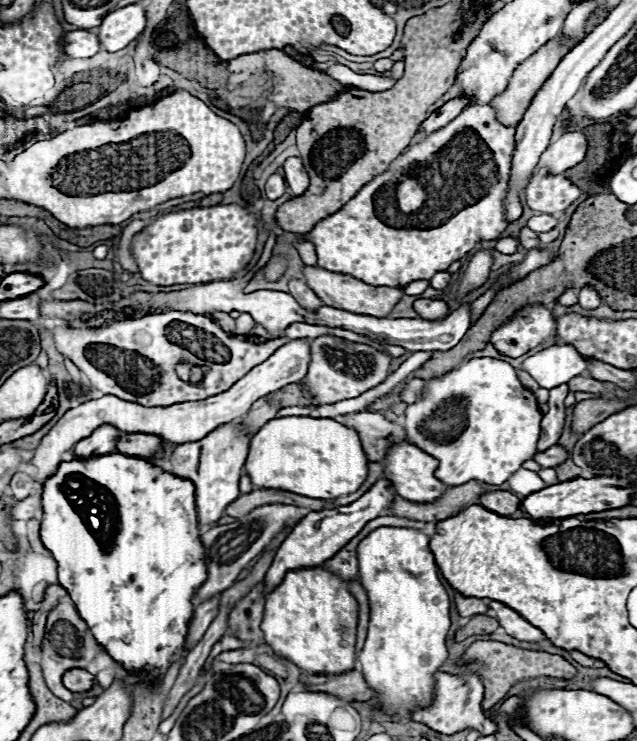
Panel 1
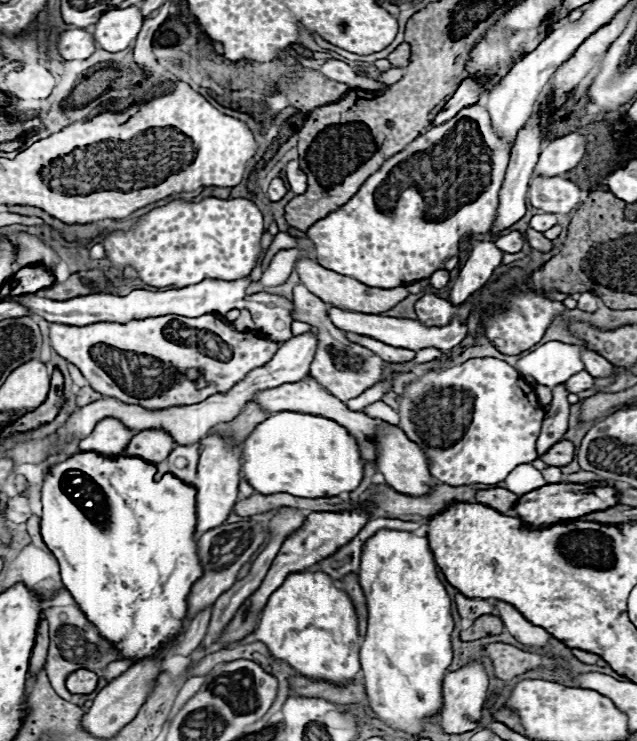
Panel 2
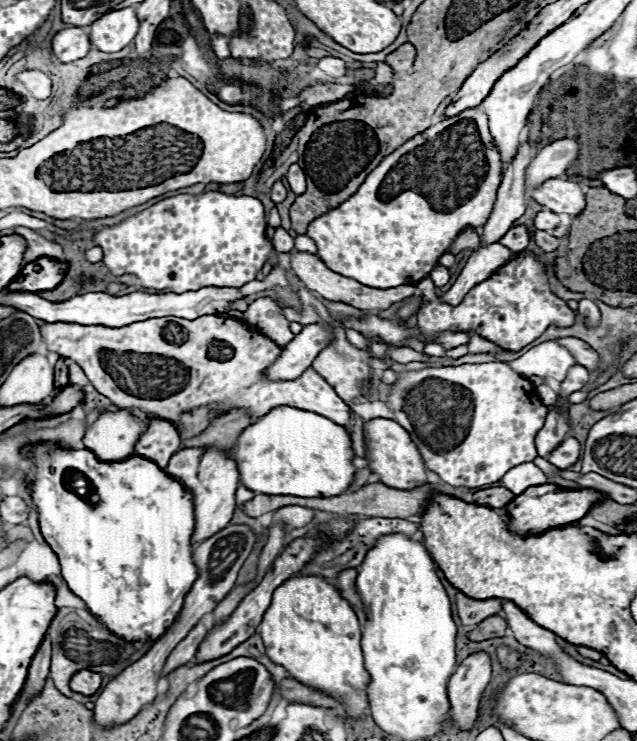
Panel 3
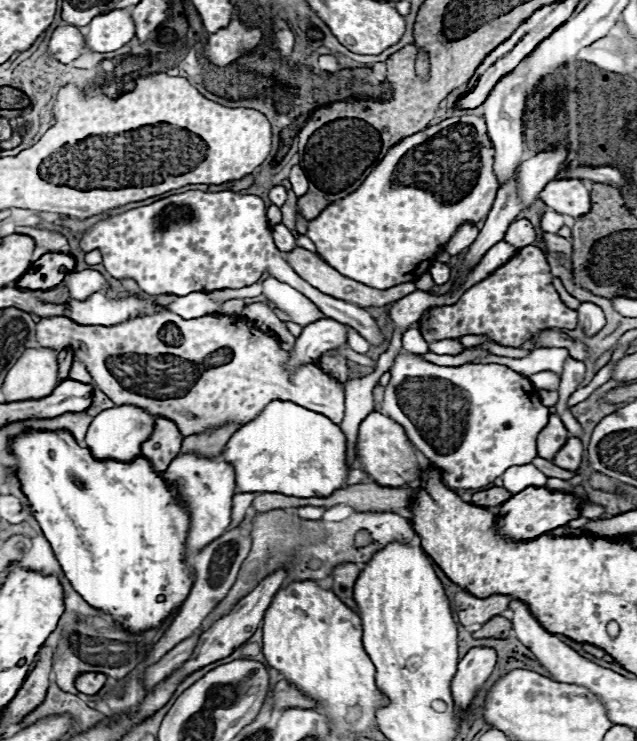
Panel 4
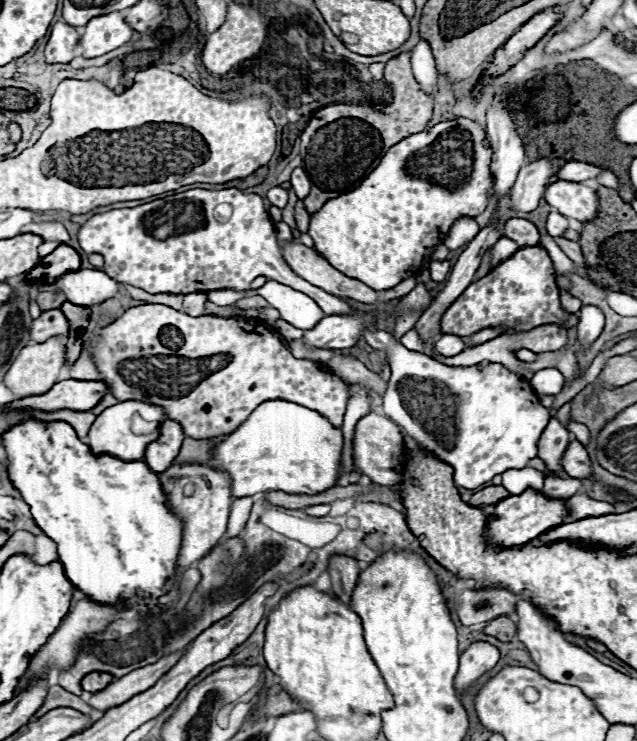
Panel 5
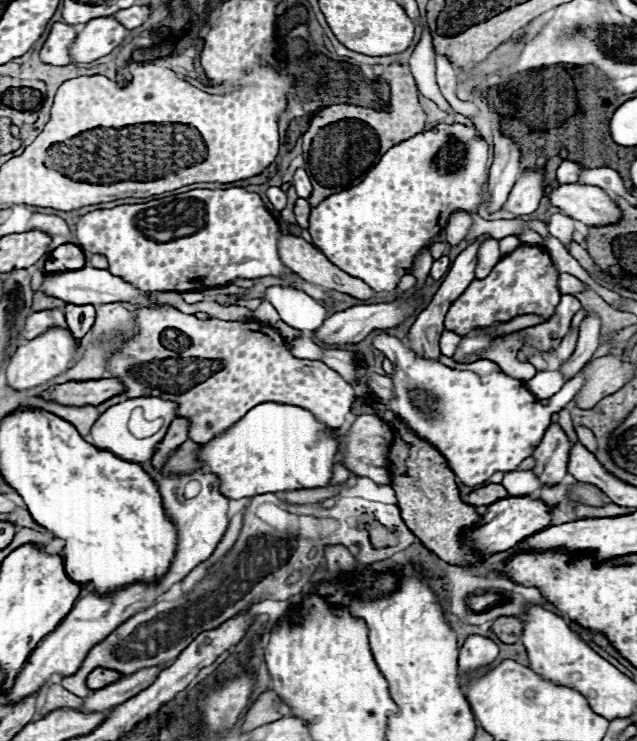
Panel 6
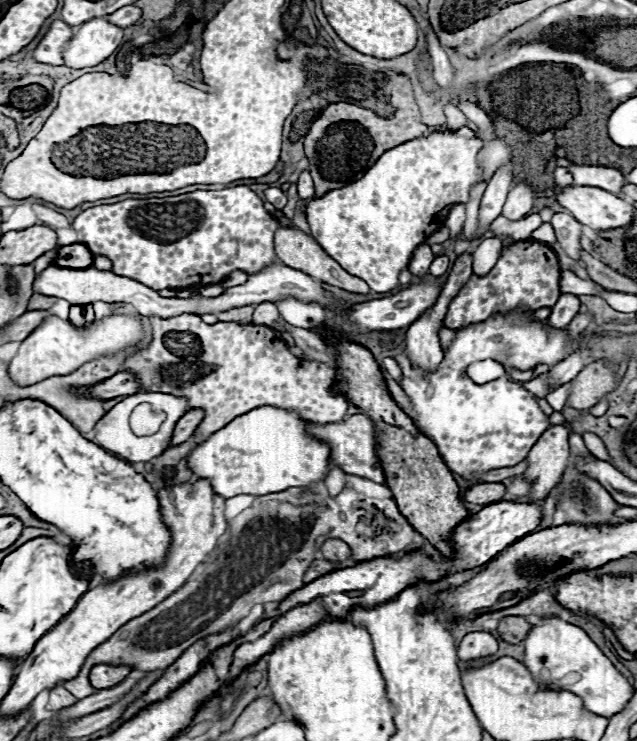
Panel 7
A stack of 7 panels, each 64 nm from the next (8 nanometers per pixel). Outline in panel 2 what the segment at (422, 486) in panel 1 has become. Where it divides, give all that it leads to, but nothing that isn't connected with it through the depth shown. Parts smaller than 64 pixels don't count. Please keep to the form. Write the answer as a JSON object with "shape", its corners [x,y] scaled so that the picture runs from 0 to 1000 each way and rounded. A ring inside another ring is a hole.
{"shape":[[[600,570],[593,575],[590,596],[597,602],[590,629],[593,629],[593,637],[603,640],[609,656],[615,656],[622,664],[637,667],[637,669],[669,669],[681,664],[684,650],[675,640],[675,621],[666,615],[662,605],[656,599],[647,599],[647,594],[641,594],[637,586],[625,575]]]}

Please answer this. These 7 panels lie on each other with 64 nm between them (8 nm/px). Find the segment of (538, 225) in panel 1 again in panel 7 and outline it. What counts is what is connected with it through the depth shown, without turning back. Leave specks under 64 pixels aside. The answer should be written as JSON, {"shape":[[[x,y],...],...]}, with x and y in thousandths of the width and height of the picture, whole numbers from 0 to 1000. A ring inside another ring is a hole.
{"shape":[[[876,286],[867,291],[867,308],[873,313],[873,324],[879,327],[882,337],[895,345],[895,348],[904,348],[911,345],[911,300],[904,294],[898,294],[895,289],[885,289],[885,286]]]}

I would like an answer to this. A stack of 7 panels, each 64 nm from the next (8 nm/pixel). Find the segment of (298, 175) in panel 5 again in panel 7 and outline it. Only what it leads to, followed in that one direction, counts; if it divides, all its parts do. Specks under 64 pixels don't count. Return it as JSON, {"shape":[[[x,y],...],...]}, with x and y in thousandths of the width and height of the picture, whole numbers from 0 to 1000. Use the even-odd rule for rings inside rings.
{"shape":[[[477,229],[477,232],[468,238],[465,251],[468,251],[468,265],[471,265],[474,270],[490,270],[490,267],[493,267],[493,246],[490,246],[484,229]]]}

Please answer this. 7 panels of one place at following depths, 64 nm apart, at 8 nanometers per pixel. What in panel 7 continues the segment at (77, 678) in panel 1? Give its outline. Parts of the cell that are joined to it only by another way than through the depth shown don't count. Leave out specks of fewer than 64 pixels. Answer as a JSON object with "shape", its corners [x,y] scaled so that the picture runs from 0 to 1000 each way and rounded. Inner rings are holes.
{"shape":[[[151,896],[141,907],[141,923],[154,931],[173,928],[195,918],[201,912],[204,901],[201,899],[173,899],[173,896]]]}

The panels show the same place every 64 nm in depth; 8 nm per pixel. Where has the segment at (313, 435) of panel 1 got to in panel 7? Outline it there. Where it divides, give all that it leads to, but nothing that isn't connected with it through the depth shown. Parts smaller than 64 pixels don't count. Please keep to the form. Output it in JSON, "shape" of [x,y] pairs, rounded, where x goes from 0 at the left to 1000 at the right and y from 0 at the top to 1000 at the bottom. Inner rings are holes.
{"shape":[[[399,551],[374,561],[323,596],[311,599],[295,615],[305,645],[327,645],[339,667],[367,672],[377,667],[414,669],[449,659],[480,659],[515,640],[518,605],[484,583],[487,567],[446,551]]]}

